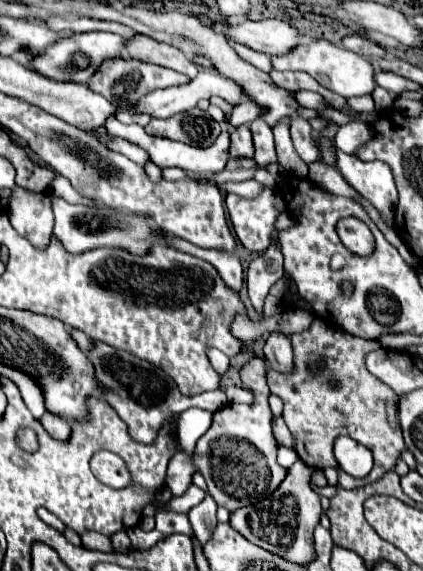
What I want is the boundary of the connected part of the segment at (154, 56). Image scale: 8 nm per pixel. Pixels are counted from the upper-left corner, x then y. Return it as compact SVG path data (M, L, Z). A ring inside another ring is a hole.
M133 35L131 39L127 39L125 49L133 59L163 65L173 71L185 73L189 77L197 75L197 67L191 63L191 59L187 55L183 55L183 51L179 51L171 45L165 45L165 43L157 43L145 35Z

